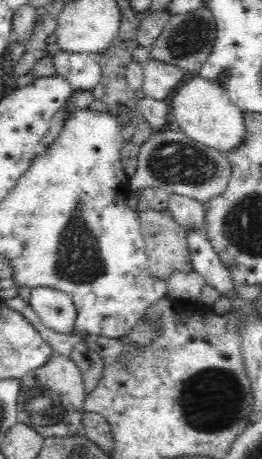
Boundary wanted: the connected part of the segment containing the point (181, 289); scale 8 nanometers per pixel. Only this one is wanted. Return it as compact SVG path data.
M196 270L171 272L166 278L167 295L173 299L196 303L202 289L209 285Z

